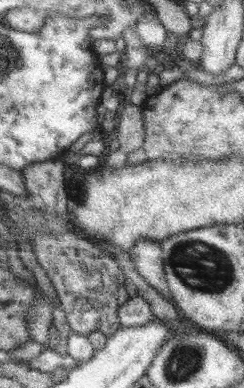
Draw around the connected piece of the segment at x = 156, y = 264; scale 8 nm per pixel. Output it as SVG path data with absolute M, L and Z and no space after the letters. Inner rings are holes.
M150 239L139 240L131 249L130 254L139 276L142 276L149 286L158 290L169 302L174 303L175 300L164 271L160 242Z

